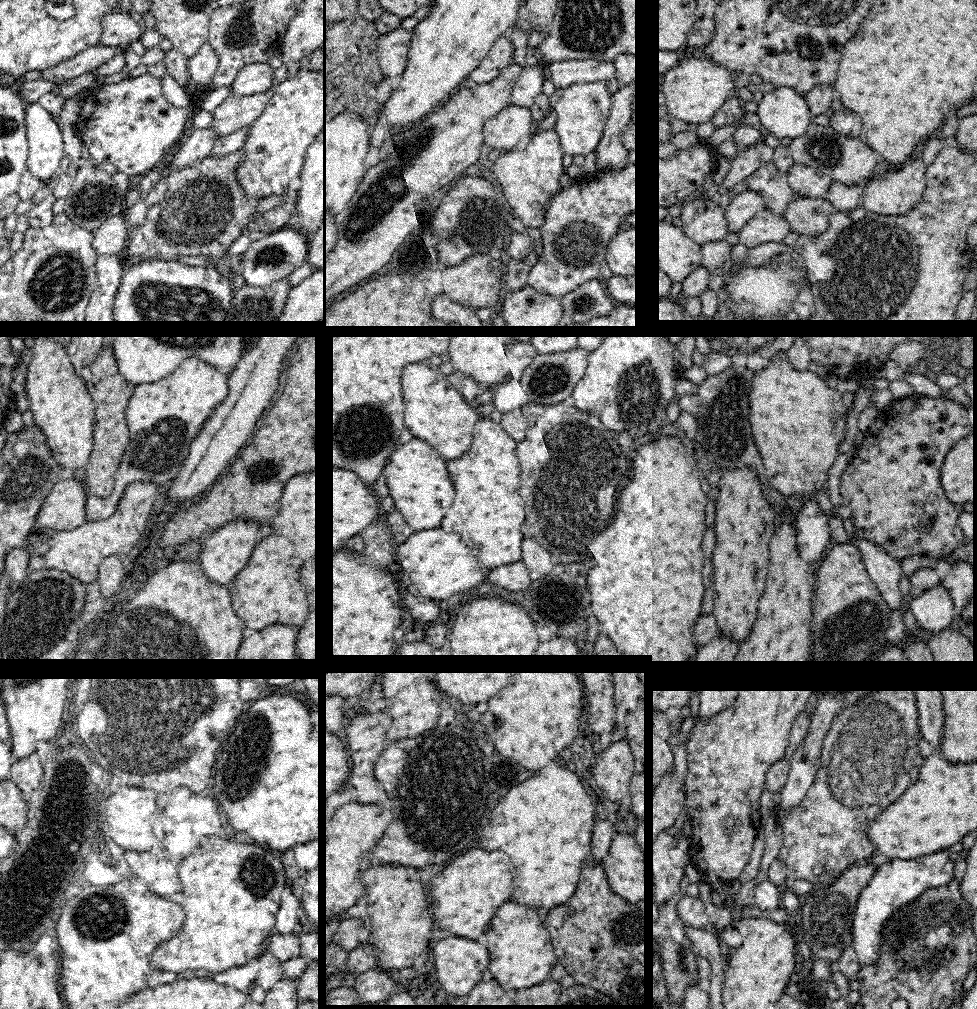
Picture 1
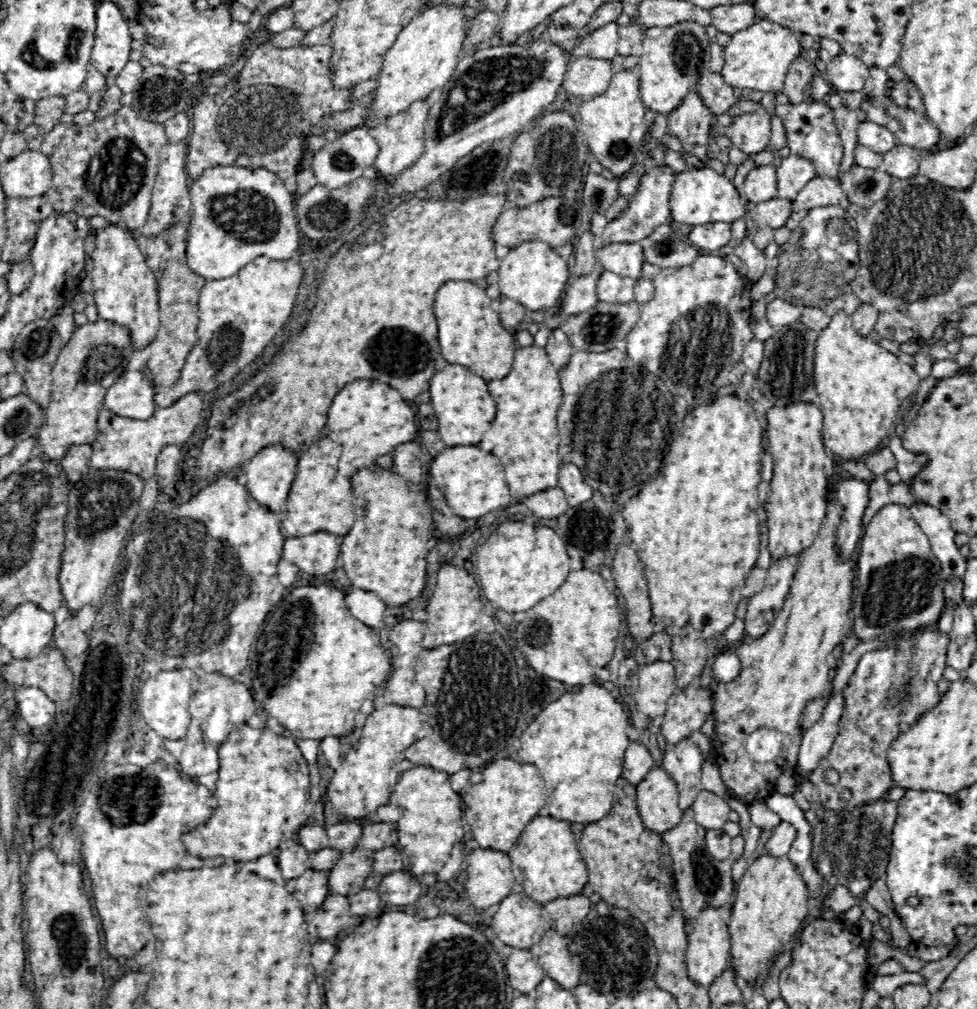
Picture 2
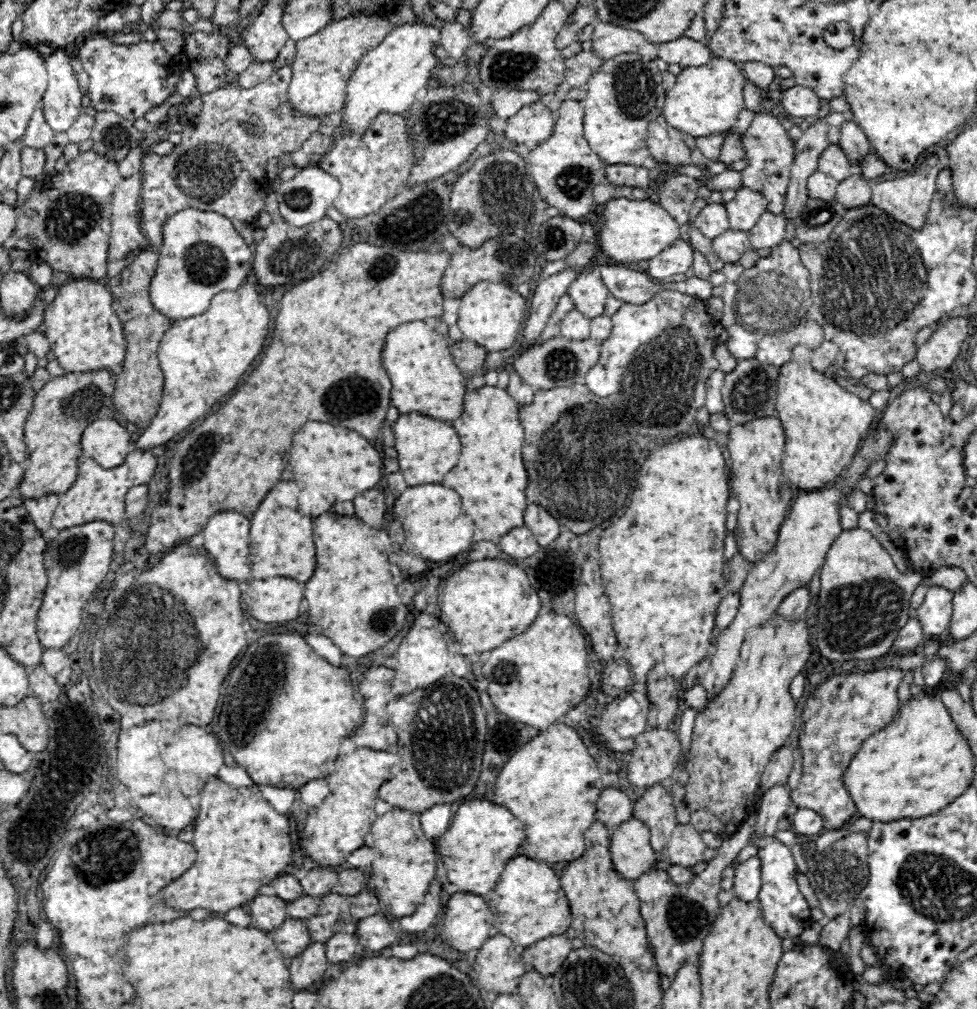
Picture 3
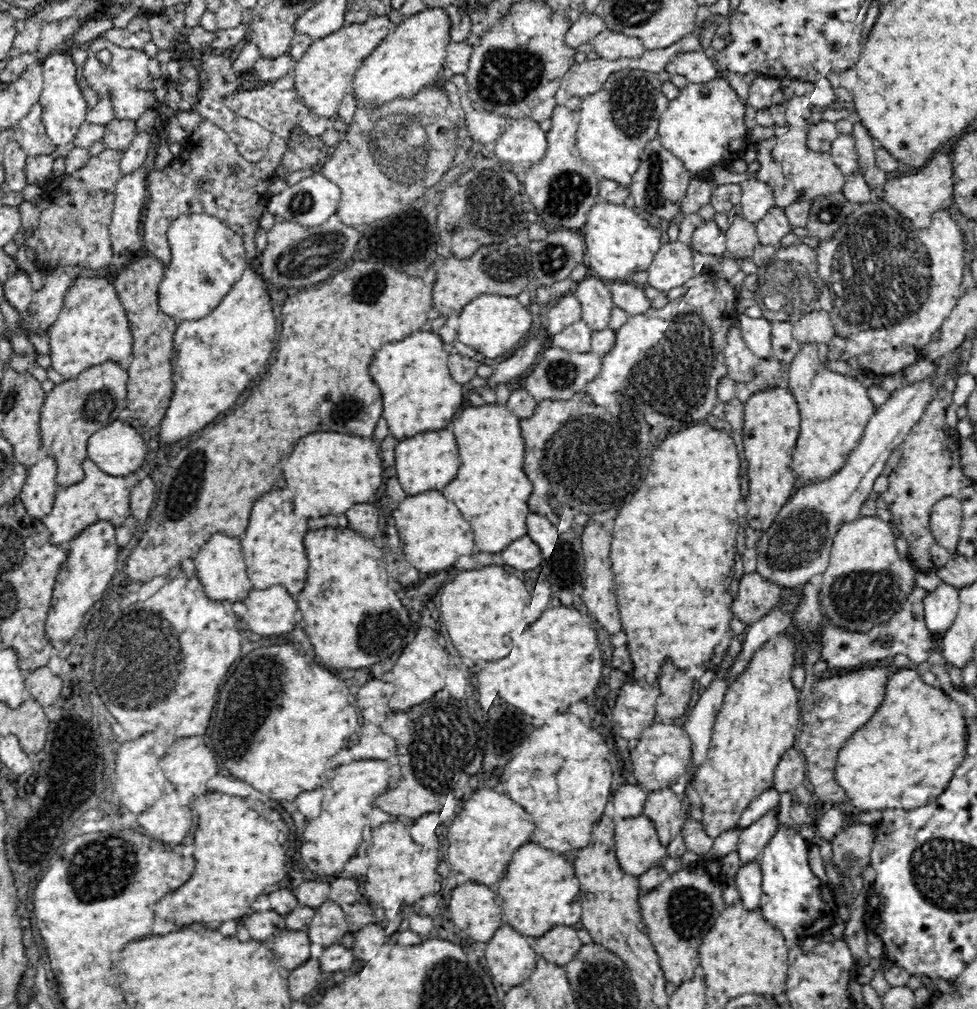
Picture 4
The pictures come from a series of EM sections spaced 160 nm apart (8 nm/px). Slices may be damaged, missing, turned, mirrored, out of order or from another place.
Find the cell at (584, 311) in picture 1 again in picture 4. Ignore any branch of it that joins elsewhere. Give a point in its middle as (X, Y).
(631, 298)

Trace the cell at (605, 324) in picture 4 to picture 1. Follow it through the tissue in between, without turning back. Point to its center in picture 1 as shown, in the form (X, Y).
(527, 311)

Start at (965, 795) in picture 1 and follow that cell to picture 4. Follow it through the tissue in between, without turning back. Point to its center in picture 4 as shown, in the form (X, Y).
(908, 754)

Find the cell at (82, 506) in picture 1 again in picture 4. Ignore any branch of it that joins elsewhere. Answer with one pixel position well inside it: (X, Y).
(118, 451)

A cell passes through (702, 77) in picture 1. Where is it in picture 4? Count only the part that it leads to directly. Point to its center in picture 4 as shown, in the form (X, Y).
(704, 126)

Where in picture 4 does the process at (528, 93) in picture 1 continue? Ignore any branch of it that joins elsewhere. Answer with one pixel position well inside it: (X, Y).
(486, 128)

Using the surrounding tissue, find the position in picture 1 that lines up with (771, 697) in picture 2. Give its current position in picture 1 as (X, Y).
(736, 775)

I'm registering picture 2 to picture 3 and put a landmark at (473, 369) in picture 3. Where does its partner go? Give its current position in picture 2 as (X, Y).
(518, 328)

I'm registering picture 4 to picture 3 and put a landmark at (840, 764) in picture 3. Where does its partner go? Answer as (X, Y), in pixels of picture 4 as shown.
(846, 752)

